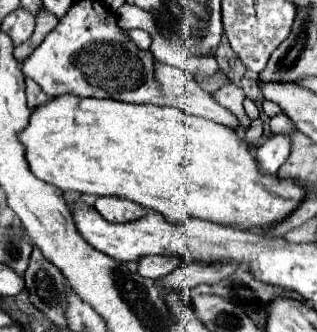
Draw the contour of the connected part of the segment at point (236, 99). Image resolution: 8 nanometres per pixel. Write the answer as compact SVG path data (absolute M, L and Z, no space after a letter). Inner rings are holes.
M228 82L228 84L224 84L222 88L218 88L216 92L212 92L212 98L214 98L220 106L228 108L230 112L234 112L234 114L236 114L236 118L238 118L244 126L248 126L248 124L250 124L250 118L246 116L244 106L242 106L244 92L242 92L234 82Z

